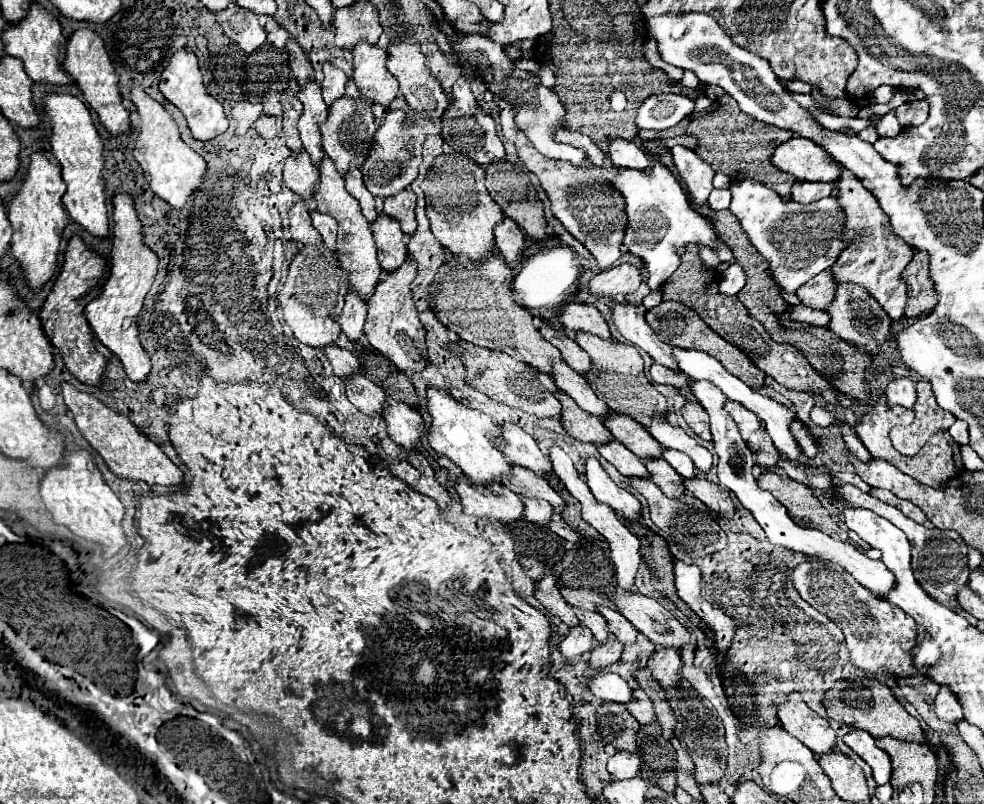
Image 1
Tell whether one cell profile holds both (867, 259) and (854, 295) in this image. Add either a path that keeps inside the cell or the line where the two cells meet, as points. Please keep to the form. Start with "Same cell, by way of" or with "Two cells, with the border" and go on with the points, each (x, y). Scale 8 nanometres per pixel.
Two cells, with the border (838, 284), (853, 284), (864, 287), (865, 291), (879, 302), (879, 305), (887, 312), (892, 322)

